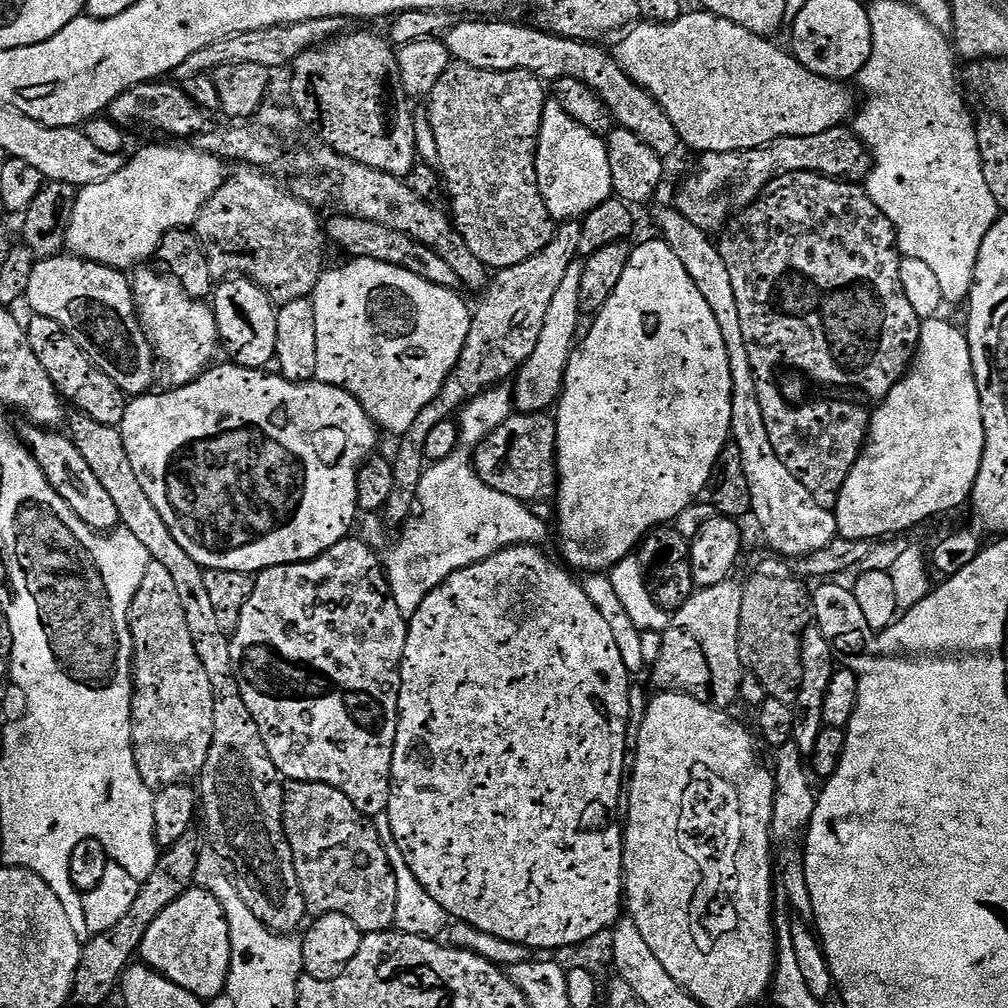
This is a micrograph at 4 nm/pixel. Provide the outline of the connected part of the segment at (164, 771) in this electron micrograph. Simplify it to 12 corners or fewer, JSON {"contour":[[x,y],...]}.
{"contour":[[166,566],[132,631],[132,749],[153,790],[199,777],[214,692]]}

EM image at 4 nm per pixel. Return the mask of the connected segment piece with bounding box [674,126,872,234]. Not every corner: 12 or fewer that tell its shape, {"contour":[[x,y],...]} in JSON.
{"contour":[[848,126],[705,152],[674,206],[719,233],[777,176],[864,182],[872,153]]}

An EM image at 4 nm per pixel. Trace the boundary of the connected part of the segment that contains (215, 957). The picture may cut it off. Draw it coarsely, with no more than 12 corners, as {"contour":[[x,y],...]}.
{"contour":[[199,886],[154,918],[138,956],[197,994],[220,992],[232,951]]}

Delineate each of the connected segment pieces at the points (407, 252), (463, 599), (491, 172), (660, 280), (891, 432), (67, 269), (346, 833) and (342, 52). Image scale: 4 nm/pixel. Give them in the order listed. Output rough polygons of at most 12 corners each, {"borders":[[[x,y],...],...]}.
{"borders":[[[366,218],[323,225],[349,257],[374,258],[434,286],[461,287],[428,244]],[[513,544],[408,620],[386,819],[496,940],[622,916],[630,673]],[[456,62],[426,115],[452,222],[490,270],[558,227],[545,81]],[[662,238],[568,360],[563,563],[607,573],[732,435],[714,312]],[[925,319],[836,495],[842,540],[969,503],[967,335]],[[37,259],[26,297],[129,397],[158,368],[121,269]],[[284,785],[305,909],[389,931],[398,882],[375,823],[334,786]],[[347,32],[292,61],[295,115],[406,178],[415,115],[397,49]]]}

